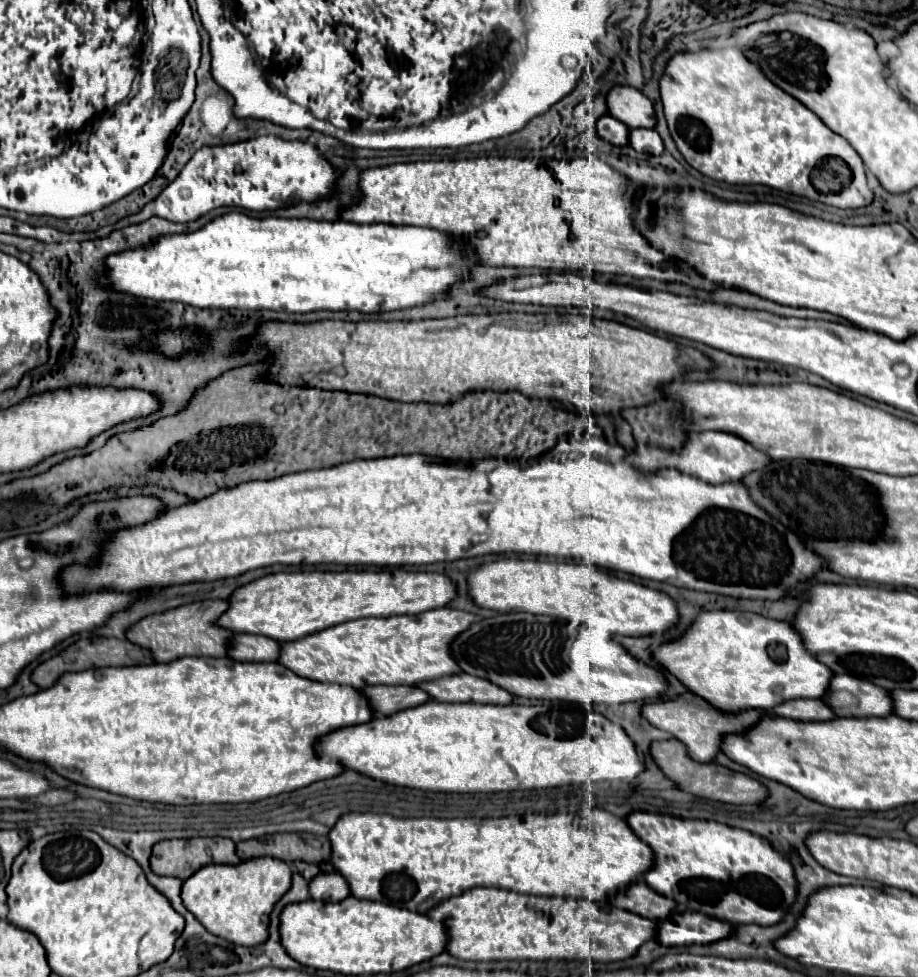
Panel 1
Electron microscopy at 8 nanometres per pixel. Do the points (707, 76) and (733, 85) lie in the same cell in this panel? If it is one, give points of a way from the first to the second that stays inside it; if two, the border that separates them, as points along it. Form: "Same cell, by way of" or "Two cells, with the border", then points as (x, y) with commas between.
Same cell, by way of (717, 74)

